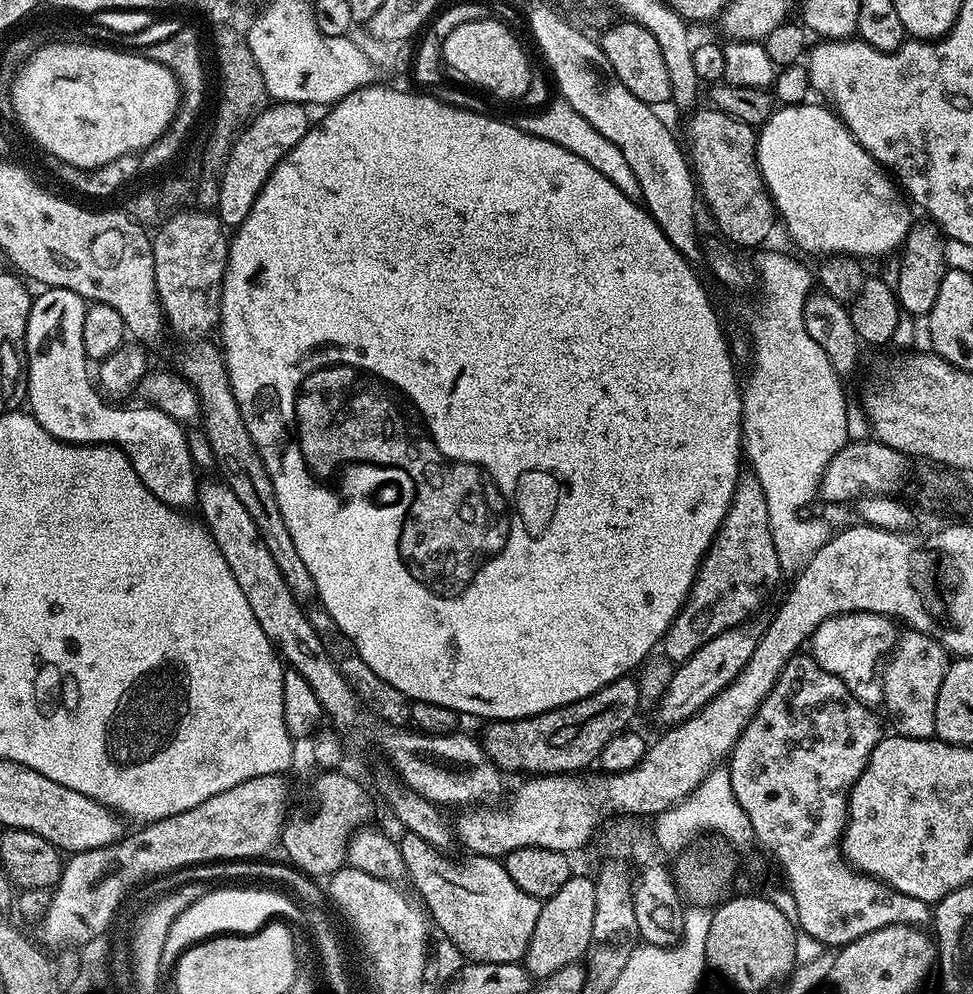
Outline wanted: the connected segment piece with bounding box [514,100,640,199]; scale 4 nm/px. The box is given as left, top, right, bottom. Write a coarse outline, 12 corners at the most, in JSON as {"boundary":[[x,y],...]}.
{"boundary":[[568,103],[515,119],[516,128],[589,162],[627,197],[638,178],[622,152]]}

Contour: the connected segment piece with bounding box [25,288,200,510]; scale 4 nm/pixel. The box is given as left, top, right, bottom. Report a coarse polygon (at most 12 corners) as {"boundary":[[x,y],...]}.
{"boundary":[[33,297],[26,404],[56,440],[111,444],[159,501],[199,499],[185,427],[108,401],[88,372],[88,305]]}

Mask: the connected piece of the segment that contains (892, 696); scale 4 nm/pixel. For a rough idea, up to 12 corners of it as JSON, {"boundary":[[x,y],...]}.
{"boundary":[[905,631],[882,670],[891,731],[930,740],[949,653]]}

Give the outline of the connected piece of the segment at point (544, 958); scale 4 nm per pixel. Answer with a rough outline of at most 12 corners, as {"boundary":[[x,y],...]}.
{"boundary":[[595,879],[541,903],[522,961],[548,977],[587,957]]}

